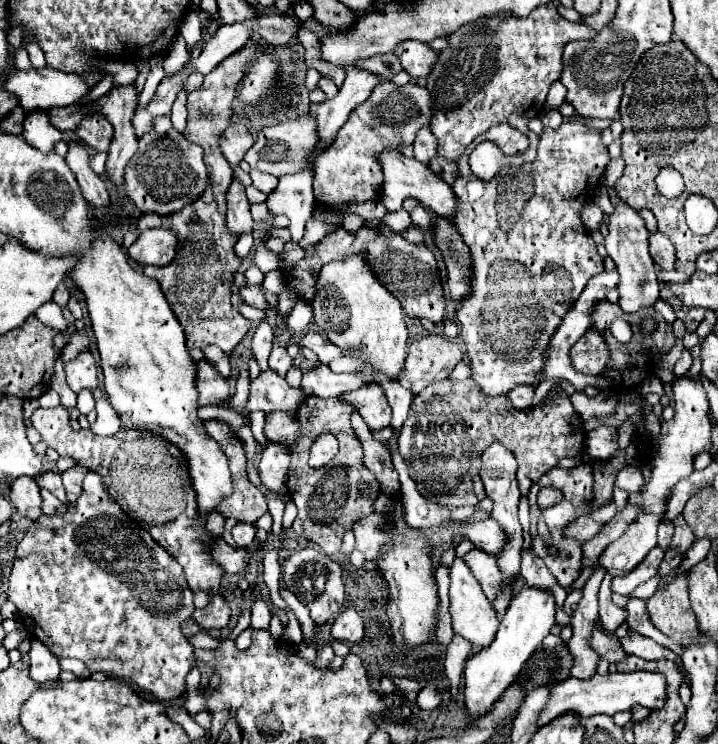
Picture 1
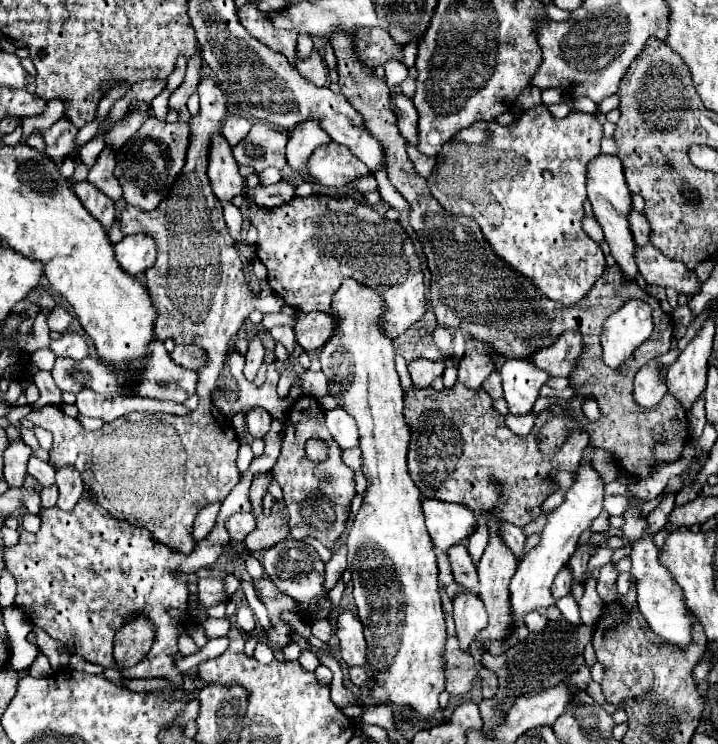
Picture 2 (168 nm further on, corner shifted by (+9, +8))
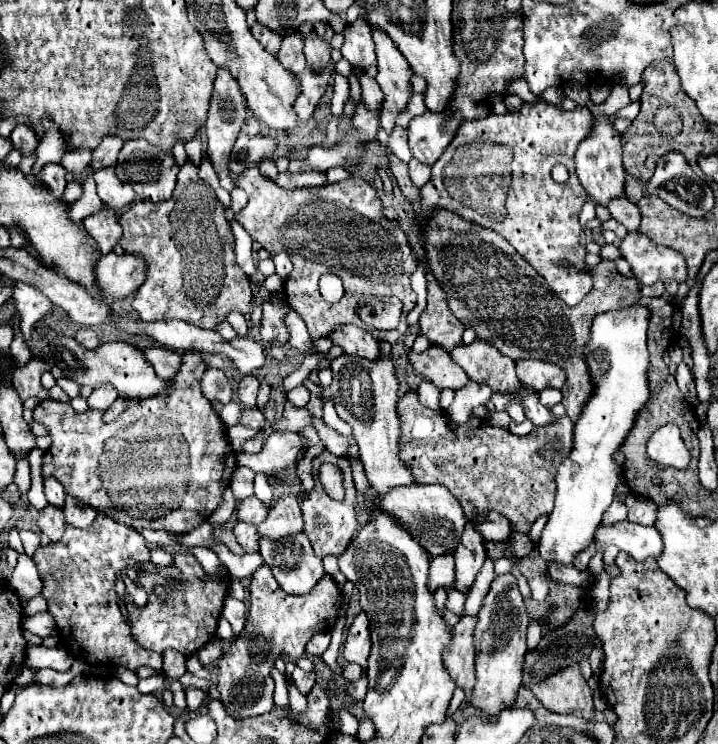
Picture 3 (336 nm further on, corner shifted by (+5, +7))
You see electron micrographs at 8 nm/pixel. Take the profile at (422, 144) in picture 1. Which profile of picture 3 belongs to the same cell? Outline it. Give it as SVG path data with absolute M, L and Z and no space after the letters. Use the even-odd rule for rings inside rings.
M373 31L373 39L377 45L377 83L385 95L381 109L381 125L389 133L395 125L397 115L407 109L407 103L413 95L411 77L415 73L409 69L409 63L388 35Z

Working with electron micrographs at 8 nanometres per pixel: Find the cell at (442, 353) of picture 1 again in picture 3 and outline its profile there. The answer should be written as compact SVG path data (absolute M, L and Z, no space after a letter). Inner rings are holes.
M475 339L469 345L459 345L449 355L473 381L487 383L495 393L515 391L519 387L515 363L487 341Z

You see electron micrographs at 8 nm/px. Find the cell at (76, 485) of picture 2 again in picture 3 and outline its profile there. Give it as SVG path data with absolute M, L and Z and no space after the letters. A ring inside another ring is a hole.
M69 495L65 497L63 512L65 521L73 527L79 527L79 529L87 529L97 515L97 511L91 505L85 505L83 501L77 501L75 497L69 497Z

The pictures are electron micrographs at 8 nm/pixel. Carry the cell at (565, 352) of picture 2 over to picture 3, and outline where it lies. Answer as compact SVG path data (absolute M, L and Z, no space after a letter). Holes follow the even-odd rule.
M525 359L517 361L517 377L523 385L533 387L537 391L545 387L561 389L565 385L565 371L553 363L537 361L537 359Z

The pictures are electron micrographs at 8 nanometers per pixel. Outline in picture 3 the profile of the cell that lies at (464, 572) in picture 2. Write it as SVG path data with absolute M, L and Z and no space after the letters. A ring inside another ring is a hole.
M451 553L431 559L431 575L429 575L431 591L435 591L439 585L453 587L453 577L455 577L455 561Z

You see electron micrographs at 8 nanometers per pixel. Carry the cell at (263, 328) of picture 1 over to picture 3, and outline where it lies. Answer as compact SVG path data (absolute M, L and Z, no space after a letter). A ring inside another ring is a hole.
M249 375L249 377L241 379L239 389L237 389L237 397L245 407L255 407L257 391L259 391L259 379L255 375Z

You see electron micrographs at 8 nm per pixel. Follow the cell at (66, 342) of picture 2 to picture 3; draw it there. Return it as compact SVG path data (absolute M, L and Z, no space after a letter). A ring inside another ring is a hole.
M89 327L79 329L79 331L75 333L75 341L77 341L77 343L81 343L83 347L87 347L87 349L97 349L97 345L99 345L97 333L95 333L93 329L89 329Z

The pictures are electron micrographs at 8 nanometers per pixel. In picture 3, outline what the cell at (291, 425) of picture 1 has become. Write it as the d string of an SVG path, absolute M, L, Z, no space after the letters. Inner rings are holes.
M257 407L255 409L243 409L243 413L241 413L241 425L263 431L267 427L267 419L261 413L261 409L257 409Z

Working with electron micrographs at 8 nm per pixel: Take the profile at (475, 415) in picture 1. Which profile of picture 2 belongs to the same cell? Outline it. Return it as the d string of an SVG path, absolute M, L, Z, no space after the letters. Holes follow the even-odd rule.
M455 384L451 390L435 392L433 388L411 388L405 392L405 418L411 428L411 446L409 446L409 474L423 496L445 500L445 502L457 502L465 504L475 514L485 512L487 518L495 512L499 520L507 520L519 528L527 526L541 514L541 504L545 498L559 490L557 484L549 482L551 470L567 470L573 472L577 464L581 464L583 450L589 444L589 438L585 432L577 432L577 424L569 420L571 436L567 438L567 444L557 454L541 454L537 434L541 426L549 420L551 414L565 416L565 410L561 406L551 406L543 410L537 418L537 426L529 436L515 436L503 422L503 416L491 408L491 398L487 392L479 390L479 400L473 400L477 396L475 390L465 388L463 384Z

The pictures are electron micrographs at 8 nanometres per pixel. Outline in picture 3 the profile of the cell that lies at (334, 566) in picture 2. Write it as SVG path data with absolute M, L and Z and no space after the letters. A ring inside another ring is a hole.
M261 565L251 575L249 599L251 607L247 625L235 637L231 649L219 661L219 675L217 675L217 691L221 699L235 699L235 703L227 701L229 705L225 705L225 709L237 721L273 709L273 679L269 675L269 671L273 669L273 661L283 655L285 659L297 661L299 657L305 655L305 645L315 633L331 631L343 595L333 575L325 573L311 593L293 597L281 591L269 567Z

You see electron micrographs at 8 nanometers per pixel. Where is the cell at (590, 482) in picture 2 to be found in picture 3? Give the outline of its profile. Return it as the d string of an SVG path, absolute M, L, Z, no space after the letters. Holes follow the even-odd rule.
M641 303L597 315L591 325L591 351L601 351L605 363L589 363L595 393L585 403L585 409L575 423L573 451L557 467L557 497L549 521L543 529L539 551L543 559L559 565L573 565L575 557L593 543L593 533L601 521L603 511L615 497L615 487L621 483L621 467L613 463L613 453L627 437L633 421L649 399L647 387L647 327L649 309Z

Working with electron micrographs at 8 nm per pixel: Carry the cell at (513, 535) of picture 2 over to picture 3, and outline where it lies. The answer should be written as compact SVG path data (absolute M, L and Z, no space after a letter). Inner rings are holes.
M489 513L485 519L479 519L475 523L475 529L487 541L495 541L495 543L505 543L511 537L511 523L499 513Z

